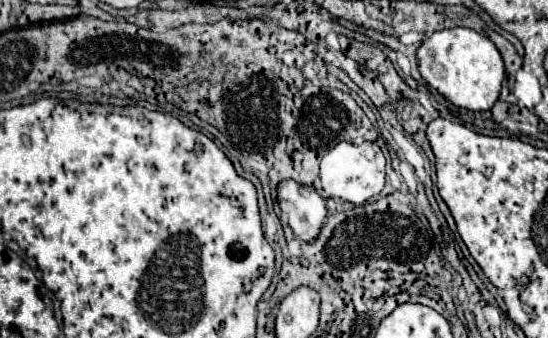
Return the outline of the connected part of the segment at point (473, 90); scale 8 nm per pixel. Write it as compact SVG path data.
M468 27L442 29L422 41L418 47L418 71L442 97L470 111L492 109L504 81L504 63L498 49L486 35Z

